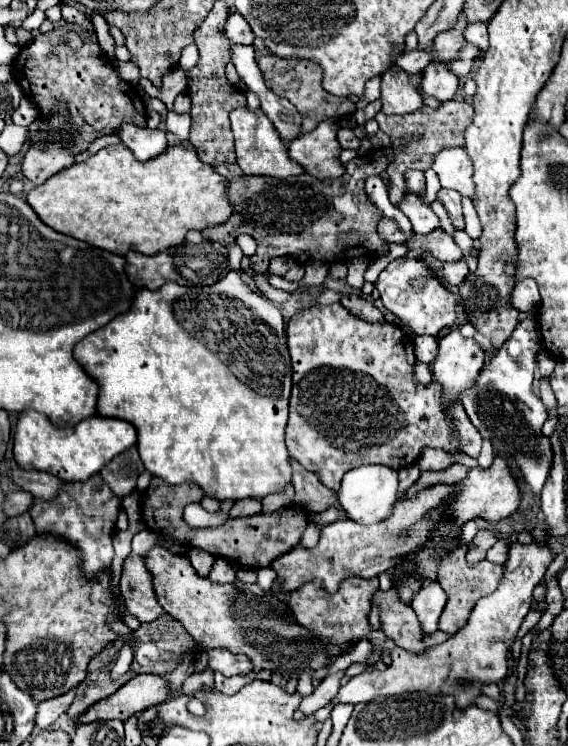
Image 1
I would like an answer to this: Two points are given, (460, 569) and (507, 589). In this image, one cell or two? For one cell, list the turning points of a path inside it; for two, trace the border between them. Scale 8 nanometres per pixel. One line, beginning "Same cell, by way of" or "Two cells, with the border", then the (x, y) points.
Two cells, with the border (460, 629), (469, 620), (475, 603), (483, 595), (496, 589), (496, 584), (498, 584), (500, 576), (502, 576), (502, 566)

